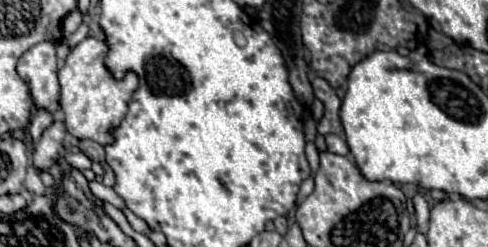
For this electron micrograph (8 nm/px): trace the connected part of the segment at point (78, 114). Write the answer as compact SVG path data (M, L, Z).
M84 38L80 44L72 48L66 62L58 70L60 80L60 110L64 114L64 124L68 134L78 140L94 140L102 146L112 142L112 134L108 128L118 126L126 114L126 104L130 94L138 86L136 74L126 74L124 80L112 78L108 68L104 66L106 56L106 42L98 38Z

